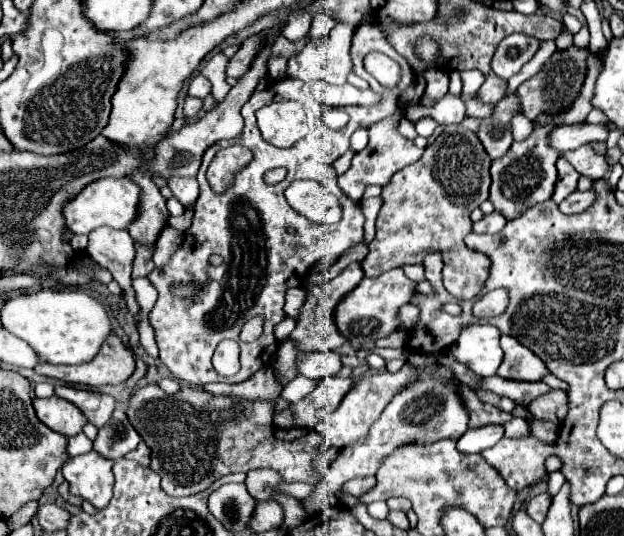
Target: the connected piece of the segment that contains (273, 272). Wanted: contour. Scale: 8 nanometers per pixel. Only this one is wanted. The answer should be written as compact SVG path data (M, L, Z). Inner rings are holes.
M377 21L367 23L357 27L353 35L353 45L351 45L351 57L353 57L353 71L361 79L369 81L371 89L383 95L383 101L373 105L373 107L345 107L345 113L351 117L347 127L335 131L335 141L299 141L297 145L289 149L279 149L261 139L261 133L257 131L257 121L255 121L255 111L263 105L269 105L273 101L287 101L281 99L299 99L301 95L301 81L295 79L283 79L267 89L253 93L251 99L243 105L241 115L245 121L243 133L235 139L229 141L217 141L211 145L205 155L201 169L197 173L197 183L199 183L199 199L193 207L195 217L191 229L185 233L183 245L173 253L171 261L163 269L155 269L149 273L149 281L155 285L159 291L159 299L155 307L151 309L151 325L155 329L157 337L157 347L159 347L159 357L161 361L169 367L169 371L191 385L205 385L213 381L229 381L229 383L243 383L249 379L255 371L265 367L269 359L273 359L277 351L277 339L275 339L275 325L285 319L283 305L285 305L285 291L291 287L303 285L311 265L319 259L323 259L329 253L345 253L351 247L363 243L365 231L363 223L365 217L361 213L361 207L357 201L351 201L341 193L337 187L337 175L333 171L335 159L339 159L347 149L349 149L349 137L355 129L359 127L371 127L379 119L395 113L399 109L399 93L411 85L411 67L409 63L393 51L393 47L385 41L383 29L379 27ZM379 51L395 59L401 67L401 79L393 89L387 89L377 83L375 77L369 77L369 73L363 69L363 59L367 53ZM229 145L243 145L253 151L253 161L237 175L233 187L217 195L207 187L205 171L215 157L215 153L223 147ZM273 167L285 167L287 179L279 185L267 185L263 181L263 173ZM295 179L313 179L321 183L323 187L331 189L343 207L341 221L329 226L313 223L297 211L289 207L285 201L285 187L293 183ZM287 227L295 227L297 235L289 235ZM211 255L221 255L223 263L221 265L211 265L209 257ZM185 283L185 285L199 285L201 291L199 295L187 297L187 299L177 299L173 295L173 285ZM255 315L265 317L265 331L263 335L253 341L253 343L243 343L239 341L241 327L247 319L253 319ZM223 339L235 339L241 347L241 371L235 377L223 379L211 365L213 351L219 341Z

